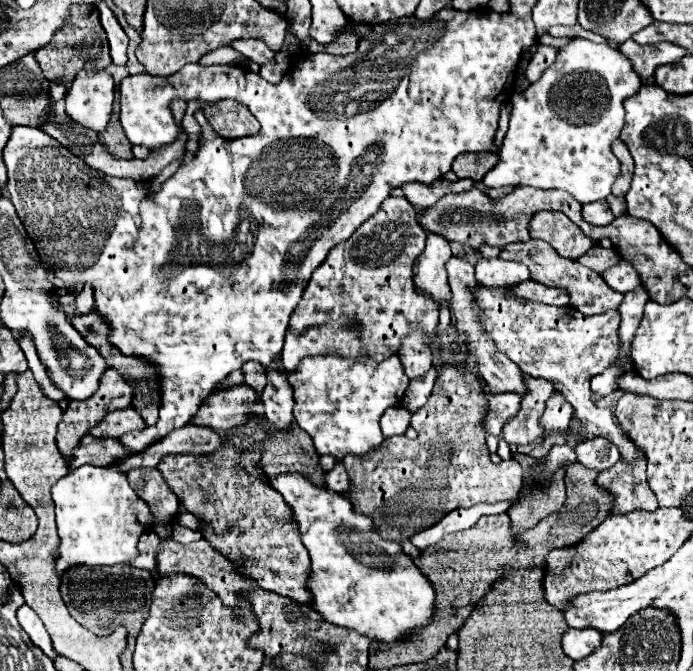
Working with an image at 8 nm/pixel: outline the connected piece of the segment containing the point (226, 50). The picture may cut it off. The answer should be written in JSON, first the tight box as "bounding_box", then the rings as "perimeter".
{"bounding_box":[200,47,236,65],"perimeter":[[[222,47],[220,51],[212,51],[208,53],[200,63],[210,65],[210,63],[236,63],[236,51],[232,47]]]}

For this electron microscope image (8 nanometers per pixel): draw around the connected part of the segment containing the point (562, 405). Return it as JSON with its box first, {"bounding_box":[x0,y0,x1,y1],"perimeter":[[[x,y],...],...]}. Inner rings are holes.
{"bounding_box":[540,391,574,431],"perimeter":[[[554,391],[552,397],[546,401],[546,411],[540,419],[540,425],[546,431],[568,429],[572,417],[574,417],[574,407],[564,399],[564,395],[560,391]]]}

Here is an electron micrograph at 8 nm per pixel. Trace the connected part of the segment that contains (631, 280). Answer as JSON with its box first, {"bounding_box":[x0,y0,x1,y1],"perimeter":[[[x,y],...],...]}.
{"bounding_box":[602,259,640,293],"perimeter":[[[620,259],[620,263],[618,263],[616,267],[604,271],[602,277],[604,277],[604,281],[606,281],[612,289],[622,291],[622,293],[632,291],[632,289],[636,289],[636,287],[640,285],[638,273],[636,273],[636,271],[628,265],[628,261],[624,261],[624,259]]]}

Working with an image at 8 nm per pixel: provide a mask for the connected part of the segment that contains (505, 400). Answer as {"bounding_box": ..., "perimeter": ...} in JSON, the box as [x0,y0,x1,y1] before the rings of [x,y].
{"bounding_box":[484,393,522,435],"perimeter":[[[488,393],[484,397],[488,401],[488,413],[484,417],[484,431],[486,435],[500,435],[506,419],[516,415],[516,411],[520,409],[522,397],[514,393],[502,393],[502,395]]]}

